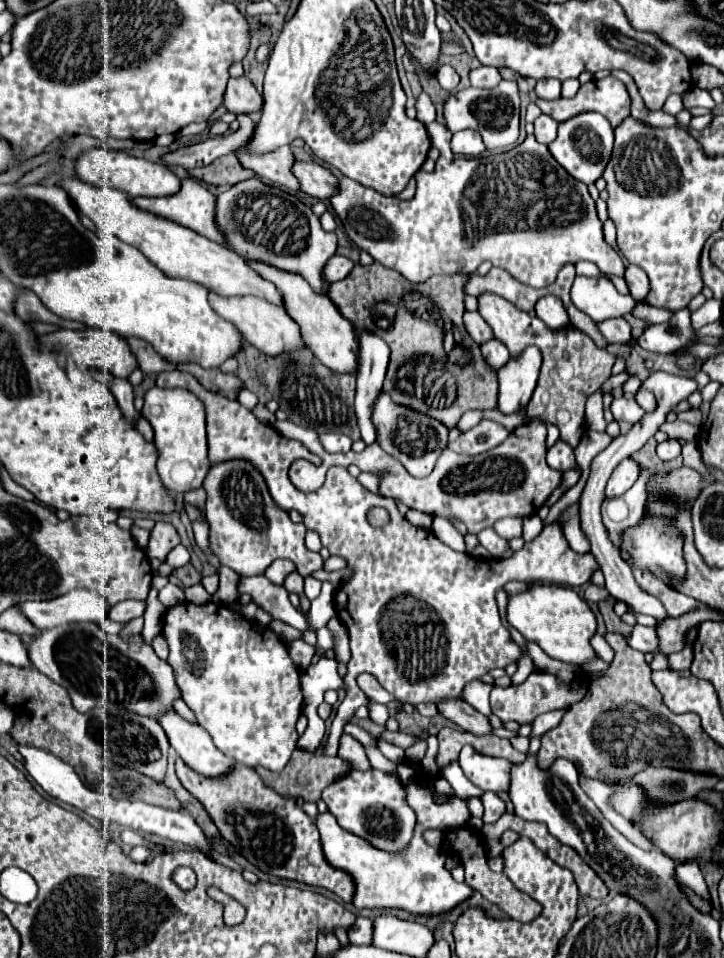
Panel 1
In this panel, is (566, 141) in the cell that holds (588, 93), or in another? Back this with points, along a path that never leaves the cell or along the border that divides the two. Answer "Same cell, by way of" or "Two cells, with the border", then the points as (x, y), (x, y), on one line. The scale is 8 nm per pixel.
Two cells, with the border (559, 124), (585, 112), (596, 112), (604, 115), (612, 124), (612, 127), (615, 128)

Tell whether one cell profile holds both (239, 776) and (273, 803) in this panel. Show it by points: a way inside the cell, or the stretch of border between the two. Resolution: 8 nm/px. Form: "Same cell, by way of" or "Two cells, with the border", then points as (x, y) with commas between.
Same cell, by way of (244, 799), (272, 806)

